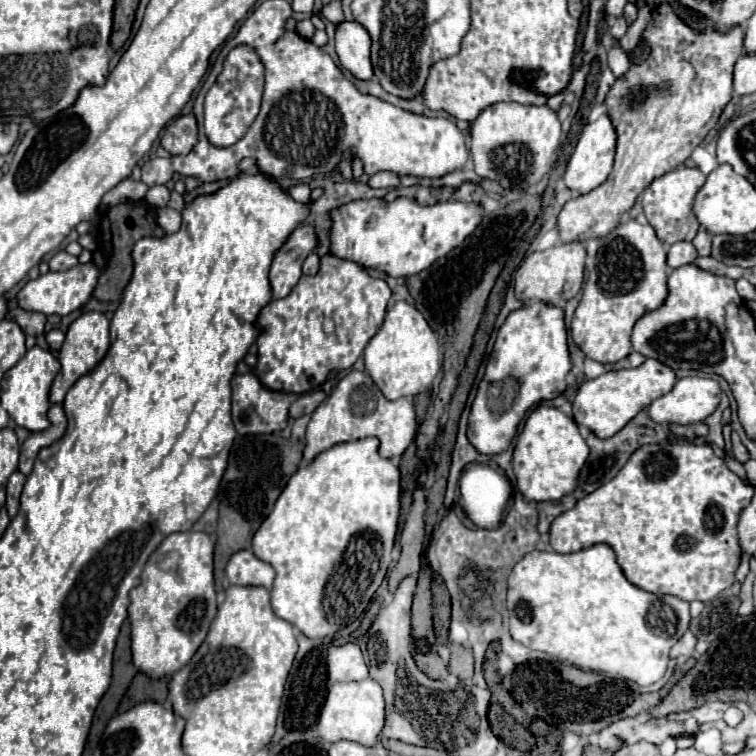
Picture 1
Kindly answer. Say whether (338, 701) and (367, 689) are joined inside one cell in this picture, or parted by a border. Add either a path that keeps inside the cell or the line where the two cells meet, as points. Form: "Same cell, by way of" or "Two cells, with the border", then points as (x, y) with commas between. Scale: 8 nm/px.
Same cell, by way of (354, 702)

